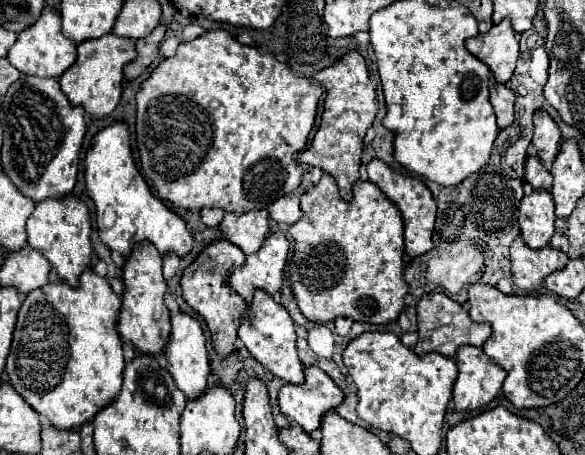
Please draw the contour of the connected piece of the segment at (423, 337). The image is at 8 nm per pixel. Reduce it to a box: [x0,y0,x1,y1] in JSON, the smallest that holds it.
[414,291,490,357]

